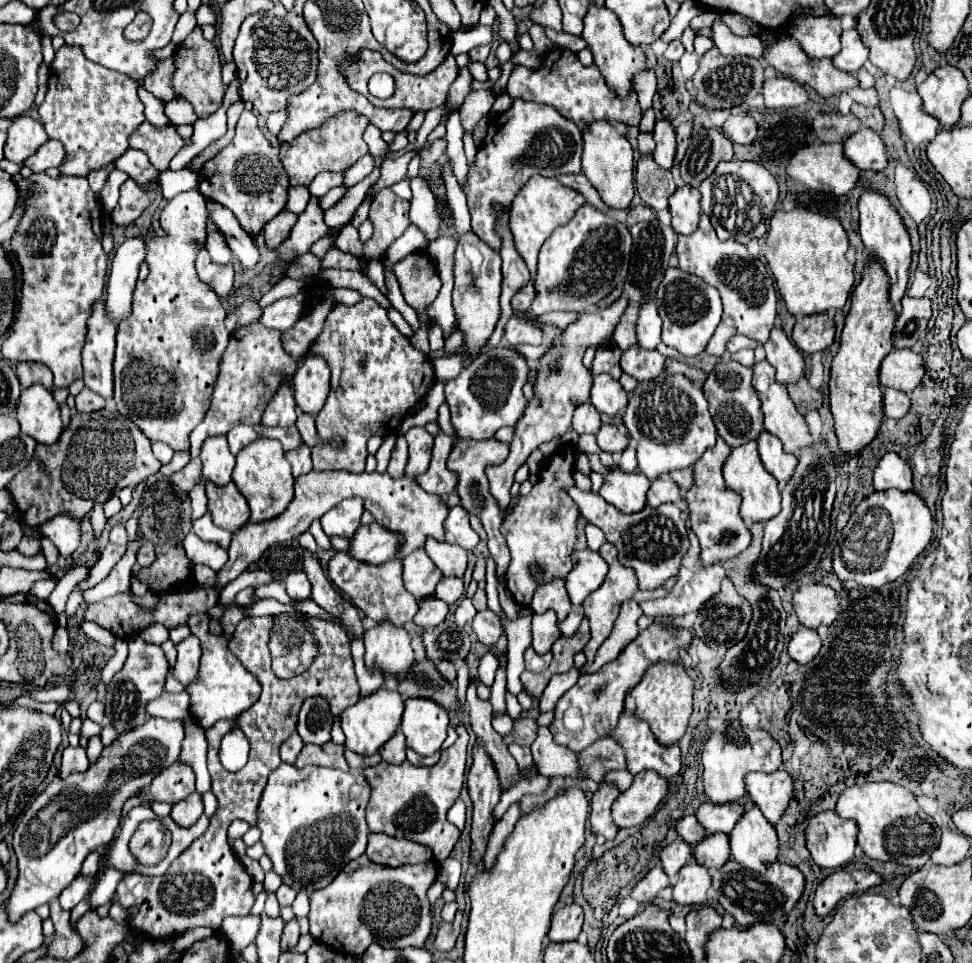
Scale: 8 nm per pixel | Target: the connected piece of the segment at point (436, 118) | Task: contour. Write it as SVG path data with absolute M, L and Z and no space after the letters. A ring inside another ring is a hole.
M442 104L438 108L429 110L426 113L426 118L420 129L417 131L416 141L413 145L409 145L408 150L412 148L421 148L425 145L428 135L434 130L434 128L439 124L440 118L444 113L444 108L446 104Z

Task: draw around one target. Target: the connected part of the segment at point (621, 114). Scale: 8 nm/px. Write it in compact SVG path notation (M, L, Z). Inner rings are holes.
M554 48L550 54L546 54L538 70L514 66L506 92L510 94L510 98L522 98L522 100L532 100L532 102L554 106L564 118L574 120L578 128L584 128L586 124L596 122L596 120L618 120L630 126L638 126L642 118L642 110L634 94L630 94L626 100L618 98L606 86L596 64L584 66L574 52L564 50L564 48Z

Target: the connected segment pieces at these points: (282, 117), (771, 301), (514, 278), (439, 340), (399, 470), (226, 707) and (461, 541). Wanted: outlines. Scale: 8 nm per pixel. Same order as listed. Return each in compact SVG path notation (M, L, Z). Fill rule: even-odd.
M282 110L282 112L272 112L272 114L266 118L266 128L268 128L270 132L278 134L280 128L282 128L282 124L286 124L286 120L288 120L288 112L286 112L286 110Z
M706 214L700 216L700 224L694 234L678 236L676 256L678 256L680 268L684 272L696 274L698 278L706 280L722 296L722 304L724 304L722 322L718 324L714 336L710 338L710 342L706 346L706 352L710 356L722 358L722 354L726 352L726 344L734 334L746 334L746 336L758 340L760 344L764 344L768 340L770 330L774 326L774 318L776 318L778 294L774 288L774 278L770 276L770 272L762 260L750 256L746 246L736 240L720 242Z
M502 214L502 216L500 216L498 232L500 232L500 236L502 236L502 250L500 250L503 277L500 296L501 314L485 348L493 348L500 344L504 335L505 325L513 315L511 299L516 292L518 292L520 288L524 288L524 284L530 280L528 268L526 268L524 260L520 258L520 254L516 252L514 242L512 242L512 234L510 234L510 228L508 228L508 214Z
M436 322L430 324L430 330L428 330L428 338L430 338L430 349L432 352L436 350L442 350L444 348L444 336L442 336L442 330Z
M398 436L386 472L388 472L392 478L400 478L400 476L404 476L406 460L408 460L408 444L406 444L406 438L404 438L404 436Z
M194 614L188 620L192 634L202 642L202 662L198 678L186 688L186 692L190 692L190 712L204 728L210 728L216 720L236 720L236 716L246 712L260 696L258 680L236 660L236 656L232 656L232 652L228 652L226 640L208 630L208 620L208 614Z
M460 506L450 508L450 514L444 522L444 530L446 530L446 542L458 544L466 550L472 550L480 542L478 534L472 530L468 522L468 512L464 512L464 508Z

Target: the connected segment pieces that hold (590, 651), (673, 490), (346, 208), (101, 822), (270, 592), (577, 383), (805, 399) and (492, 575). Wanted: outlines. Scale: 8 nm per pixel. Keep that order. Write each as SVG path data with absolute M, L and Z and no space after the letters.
M602 544L602 548L598 550L600 556L608 562L610 570L608 570L608 576L606 580L602 582L602 586L598 590L594 590L586 600L584 600L584 612L588 616L588 622L590 622L590 640L588 644L584 646L584 654L586 654L586 666L590 666L594 662L594 656L596 656L596 650L600 648L600 644L610 636L612 628L614 628L614 622L618 618L618 612L620 612L620 606L622 602L630 600L634 596L634 592L638 590L638 584L636 584L636 572L632 572L632 568L624 568L620 562L618 562L618 552L616 552L616 546L614 544Z
M662 476L662 478L652 482L652 486L648 490L648 506L658 508L660 504L678 502L678 500L682 500L680 488L668 476Z
M378 162L374 170L347 193L333 207L324 213L324 221L328 227L337 227L347 223L357 207L362 203L368 189L378 180L381 164Z
M150 718L144 726L118 736L84 774L72 774L66 780L54 778L54 782L46 786L22 814L14 832L12 848L18 858L20 874L10 898L4 902L4 912L12 924L20 922L26 912L58 898L78 876L84 858L114 838L124 802L142 786L150 784L156 772L162 772L178 760L182 740L182 720Z
M272 582L272 584L266 584L266 586L256 588L254 600L258 600L258 598L276 598L276 600L282 602L282 604L296 605L299 603L292 600L292 598L286 594L286 588L284 588L280 582Z
M620 296L608 308L598 308L594 312L584 312L574 324L570 324L564 330L564 336L558 338L552 344L552 350L542 356L542 360L540 360L542 368L538 372L536 386L534 386L536 396L534 396L532 402L528 402L524 416L516 424L516 434L514 434L514 440L510 444L510 454L508 454L506 462L486 468L486 476L488 476L488 482L490 482L490 492L496 498L496 502L500 504L500 512L506 514L508 508L510 508L510 500L512 500L510 486L514 482L514 472L526 462L530 452L536 450L542 442L548 442L554 436L562 436L570 428L574 410L582 402L588 400L590 390L592 390L592 372L588 368L584 368L582 356L584 356L588 346L600 346L612 336L612 332L618 324L620 316L624 314L626 306L628 306L628 298Z
M802 378L798 384L788 384L788 394L792 396L792 402L796 404L796 410L802 414L810 410L818 410L824 402L824 396L820 390L812 388L806 378Z
M492 558L486 560L486 595L487 606L492 608L502 618L502 608L498 602L498 580L496 578L496 564Z

